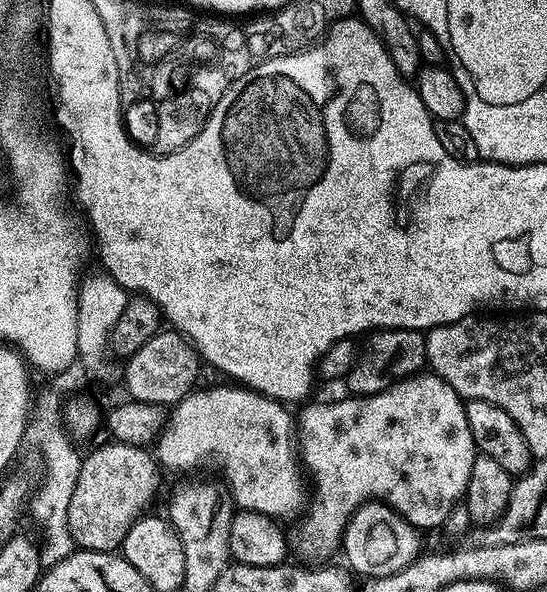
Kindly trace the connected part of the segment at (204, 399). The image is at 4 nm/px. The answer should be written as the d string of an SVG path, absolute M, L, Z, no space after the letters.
M246 385L227 386L231 387L192 390L191 394L170 408L167 425L157 440L158 462L164 468L193 467L202 461L203 455L212 455L227 474L226 486L236 508L257 511L272 517L285 515L298 505L303 495L299 481L301 467L297 462L297 447L293 442L293 415L283 408L286 406L280 400L270 399L260 391L252 391Z

